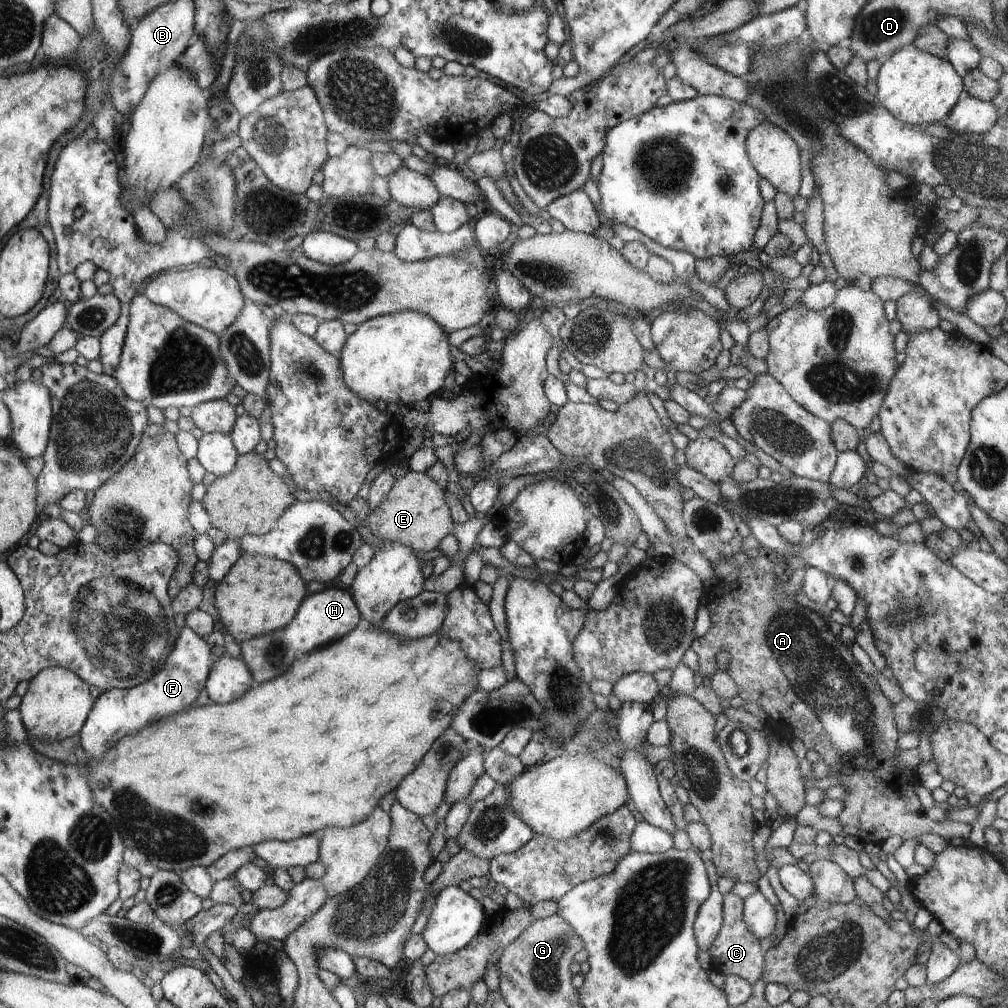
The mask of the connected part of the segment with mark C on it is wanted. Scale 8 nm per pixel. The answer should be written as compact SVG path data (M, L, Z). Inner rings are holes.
M733 891L723 894L723 925L707 951L711 956L711 969L720 974L739 976L752 985L762 978L765 952L760 949L760 941L747 929L743 919L743 899Z

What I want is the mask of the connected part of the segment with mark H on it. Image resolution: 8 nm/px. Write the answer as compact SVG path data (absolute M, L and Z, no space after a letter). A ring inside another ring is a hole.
M326 588L307 596L290 625L276 632L241 642L240 658L247 663L257 683L266 682L284 674L296 660L296 656L346 637L359 626L361 620L359 607L353 596L350 596L350 592L340 588Z

